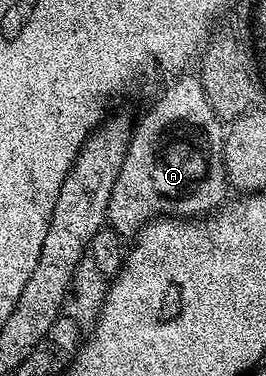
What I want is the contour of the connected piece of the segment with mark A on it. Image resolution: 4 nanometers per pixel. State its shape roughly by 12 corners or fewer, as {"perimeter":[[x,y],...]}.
{"perimeter":[[198,86],[134,126],[106,224],[192,219],[223,193],[219,127]]}

